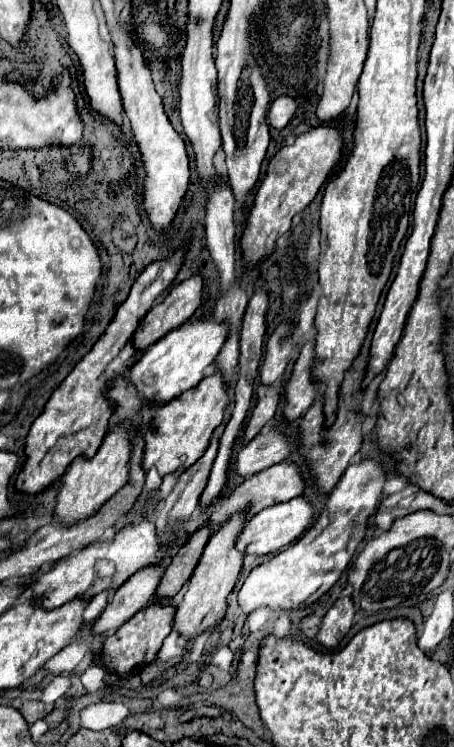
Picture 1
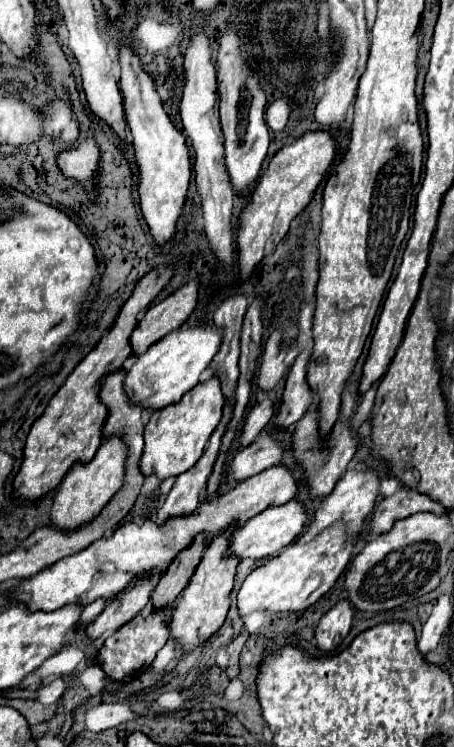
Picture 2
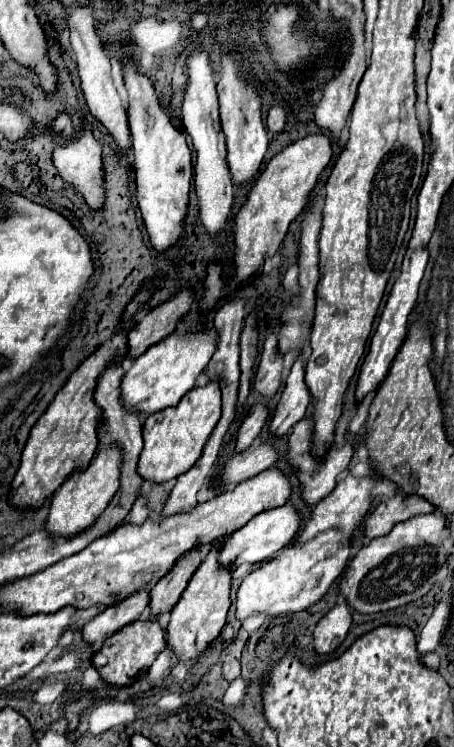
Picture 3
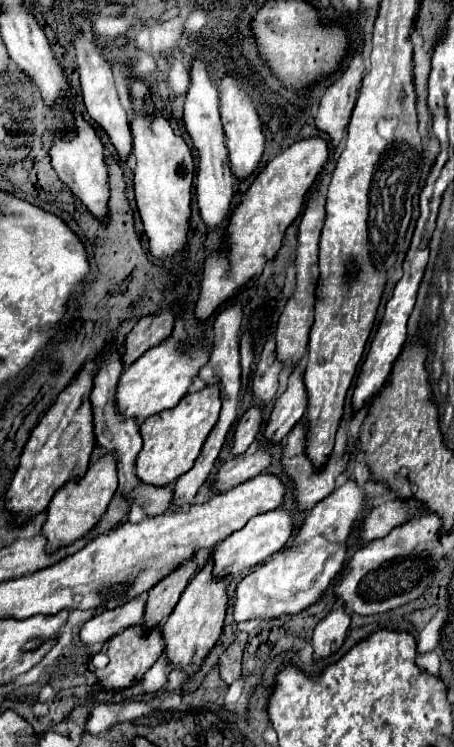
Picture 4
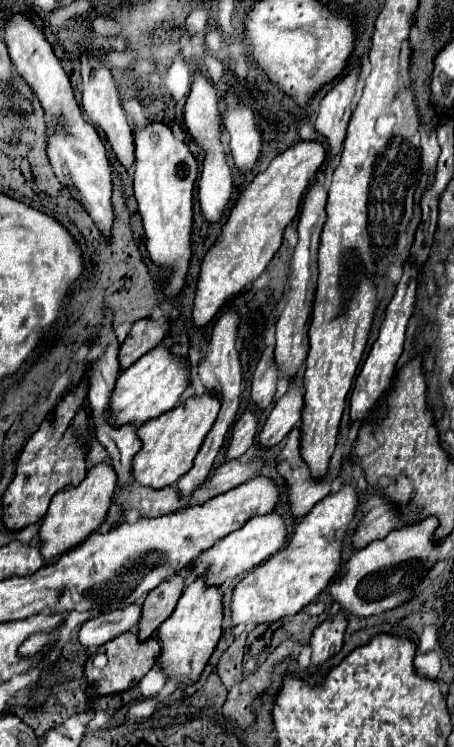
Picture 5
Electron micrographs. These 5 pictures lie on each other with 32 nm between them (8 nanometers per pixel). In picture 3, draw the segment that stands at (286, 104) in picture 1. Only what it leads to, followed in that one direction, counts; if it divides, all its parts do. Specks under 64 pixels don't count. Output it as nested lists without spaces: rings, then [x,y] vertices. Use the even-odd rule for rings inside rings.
[[[274,104],[268,112],[268,120],[266,120],[266,126],[272,130],[272,132],[280,132],[286,124],[286,110],[282,104]]]

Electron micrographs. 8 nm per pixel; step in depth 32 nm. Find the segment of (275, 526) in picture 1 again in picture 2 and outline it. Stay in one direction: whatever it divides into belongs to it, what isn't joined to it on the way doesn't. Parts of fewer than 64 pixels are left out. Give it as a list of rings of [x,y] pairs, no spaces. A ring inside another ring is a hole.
[[[290,500],[282,506],[270,506],[238,528],[236,536],[232,536],[234,542],[230,546],[230,552],[236,552],[240,558],[252,558],[252,560],[264,558],[264,556],[274,556],[284,546],[294,542],[302,534],[306,524],[308,524],[308,510],[302,502]]]

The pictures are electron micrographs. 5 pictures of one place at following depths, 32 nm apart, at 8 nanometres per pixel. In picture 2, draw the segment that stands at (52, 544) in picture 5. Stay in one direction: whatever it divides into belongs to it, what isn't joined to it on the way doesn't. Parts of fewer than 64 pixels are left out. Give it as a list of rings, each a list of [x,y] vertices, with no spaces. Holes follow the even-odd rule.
[[[112,436],[98,448],[96,456],[90,462],[76,462],[64,476],[54,496],[54,506],[50,514],[52,524],[58,528],[76,528],[84,520],[92,520],[92,516],[98,516],[100,508],[104,508],[104,504],[114,496],[114,492],[120,490],[124,484],[126,458],[128,458],[126,442],[122,440],[122,436]]]

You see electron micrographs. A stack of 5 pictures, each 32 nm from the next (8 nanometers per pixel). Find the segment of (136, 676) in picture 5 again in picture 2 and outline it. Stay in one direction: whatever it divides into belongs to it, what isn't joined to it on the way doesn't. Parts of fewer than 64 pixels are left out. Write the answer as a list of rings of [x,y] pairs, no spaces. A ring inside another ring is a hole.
[[[152,608],[146,616],[142,616],[142,614],[134,616],[128,624],[124,624],[110,638],[106,638],[104,646],[100,648],[100,656],[104,658],[102,668],[104,668],[106,676],[110,676],[114,680],[130,680],[154,662],[156,652],[164,646],[164,642],[170,636],[170,624],[168,624],[166,614],[168,614],[168,610]]]

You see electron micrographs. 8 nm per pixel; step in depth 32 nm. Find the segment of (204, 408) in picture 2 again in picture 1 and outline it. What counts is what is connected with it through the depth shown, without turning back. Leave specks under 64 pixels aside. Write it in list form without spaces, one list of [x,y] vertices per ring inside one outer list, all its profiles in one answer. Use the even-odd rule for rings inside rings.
[[[216,370],[212,376],[204,378],[196,388],[186,390],[178,398],[170,400],[168,404],[156,408],[152,426],[156,428],[156,434],[150,434],[150,430],[144,434],[146,448],[144,448],[144,470],[150,466],[156,466],[160,476],[174,472],[180,466],[180,456],[186,456],[186,466],[192,466],[208,448],[208,442],[212,438],[212,432],[224,424],[224,412],[232,404],[232,388],[234,384],[226,384],[222,374]]]

